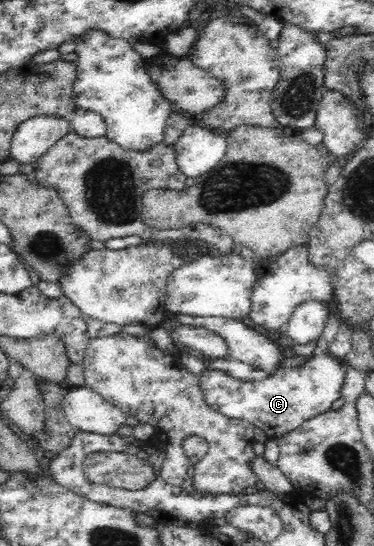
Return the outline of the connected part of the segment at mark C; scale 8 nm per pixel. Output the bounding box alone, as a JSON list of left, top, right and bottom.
[198,302,347,439]

